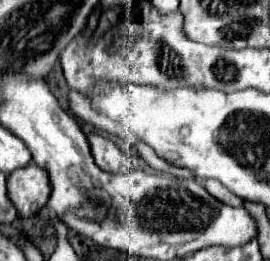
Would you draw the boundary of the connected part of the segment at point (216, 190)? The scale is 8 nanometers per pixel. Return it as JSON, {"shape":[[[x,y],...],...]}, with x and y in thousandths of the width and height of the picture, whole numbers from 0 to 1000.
{"shape":[[[759,690],[752,713],[767,720],[767,736],[774,736],[781,751],[796,751],[804,766],[819,766],[819,774],[833,774],[833,782],[848,782],[848,789],[893,789],[893,774],[900,774],[885,751],[870,751],[870,743],[848,736],[826,705],[811,705],[811,690]]]}

